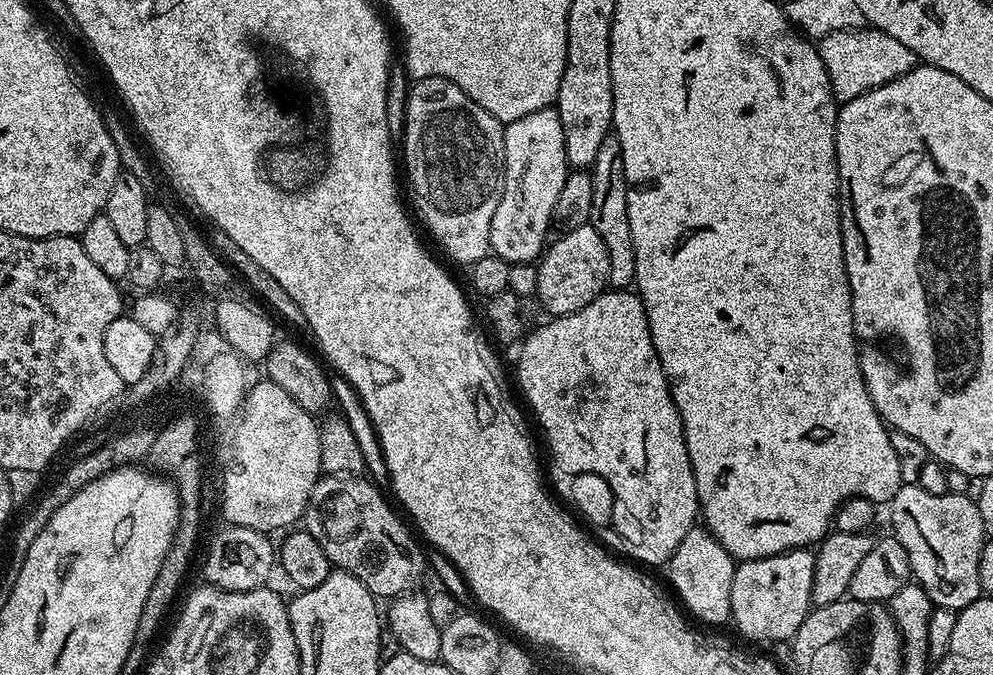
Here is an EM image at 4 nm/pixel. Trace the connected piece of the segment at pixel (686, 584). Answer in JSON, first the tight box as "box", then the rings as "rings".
{"box":[666,526,737,625],"rings":[[[697,526],[690,530],[690,534],[686,534],[686,538],[682,538],[682,542],[678,542],[678,550],[674,550],[668,559],[666,571],[672,583],[671,591],[689,613],[692,611],[704,624],[727,625],[732,615],[730,586],[734,583],[736,566],[737,561],[724,549],[722,542],[710,535],[707,528]]]}

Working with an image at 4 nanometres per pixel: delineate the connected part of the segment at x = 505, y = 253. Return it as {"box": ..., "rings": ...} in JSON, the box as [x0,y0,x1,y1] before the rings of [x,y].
{"box":[490,107,569,265],"rings":[[[555,107],[534,110],[534,114],[504,125],[504,188],[500,192],[498,210],[494,210],[494,219],[490,221],[490,246],[494,255],[510,265],[539,261],[549,239],[548,227],[551,229],[554,224],[554,202],[558,202],[558,193],[566,186],[569,171],[566,134],[562,134],[562,118],[558,118]]]}

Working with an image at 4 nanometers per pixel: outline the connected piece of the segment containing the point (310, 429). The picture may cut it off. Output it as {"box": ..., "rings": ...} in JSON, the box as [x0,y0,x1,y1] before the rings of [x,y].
{"box":[224,378,322,534],"rings":[[[267,378],[259,379],[257,384],[249,390],[249,394],[245,398],[243,416],[241,416],[240,425],[238,426],[234,463],[231,465],[230,470],[232,470],[232,472],[228,472],[224,476],[224,516],[228,519],[225,521],[227,521],[229,525],[238,528],[249,528],[255,532],[263,532],[265,534],[273,534],[272,532],[278,531],[279,528],[284,528],[283,530],[291,529],[293,525],[295,525],[292,523],[294,523],[295,520],[297,523],[297,521],[303,517],[304,511],[306,510],[306,502],[310,498],[310,490],[314,490],[317,480],[319,480],[322,475],[320,466],[320,429],[314,416],[304,410],[290,394],[286,394],[275,382]]]}

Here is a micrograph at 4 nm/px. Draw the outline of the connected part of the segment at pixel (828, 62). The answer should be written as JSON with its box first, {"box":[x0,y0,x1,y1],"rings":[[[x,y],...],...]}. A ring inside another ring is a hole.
{"box":[818,26,918,105],"rings":[[[871,26],[832,32],[819,41],[818,51],[822,58],[822,66],[826,66],[832,96],[837,105],[850,102],[886,82],[906,74],[918,63],[918,58],[912,53],[910,46],[902,46],[902,42],[898,42],[898,38],[890,38],[890,34]]]}

